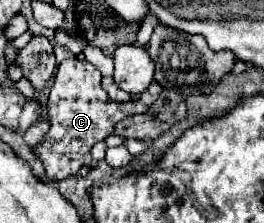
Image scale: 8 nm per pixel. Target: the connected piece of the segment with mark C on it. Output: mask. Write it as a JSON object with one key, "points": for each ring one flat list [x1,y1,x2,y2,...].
{"points":[[77,58,63,60,57,68,57,74,49,92,49,102,47,102,49,132,43,136,43,140,37,146,33,146,33,154,43,162,47,178,59,182,73,176,85,164,85,154,93,148,93,144,113,134,115,124,121,122,123,118,147,112,159,94,161,94,161,86,153,82,137,98,137,102,135,100,113,102,107,96,107,92,101,88,101,72,97,72,93,64]]}

